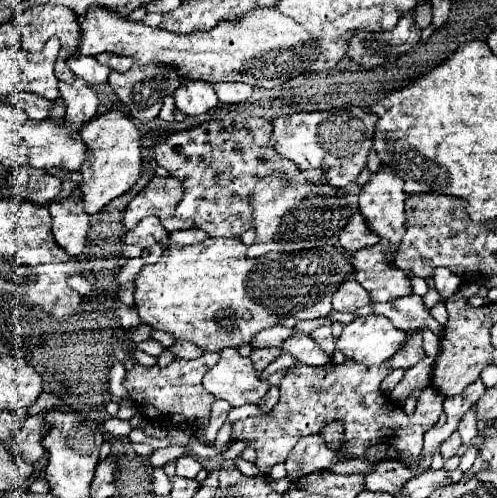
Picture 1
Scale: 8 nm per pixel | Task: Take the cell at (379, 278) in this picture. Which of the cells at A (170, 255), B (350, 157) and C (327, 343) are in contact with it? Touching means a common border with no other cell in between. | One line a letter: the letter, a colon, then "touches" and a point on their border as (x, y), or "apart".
A: touches (352, 263)
B: apart
C: apart

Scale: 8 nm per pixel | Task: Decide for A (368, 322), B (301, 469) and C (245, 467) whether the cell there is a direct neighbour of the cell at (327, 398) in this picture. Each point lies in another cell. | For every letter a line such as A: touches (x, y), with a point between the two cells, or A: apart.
A: touches (381, 363)
B: touches (297, 442)
C: touches (257, 467)

